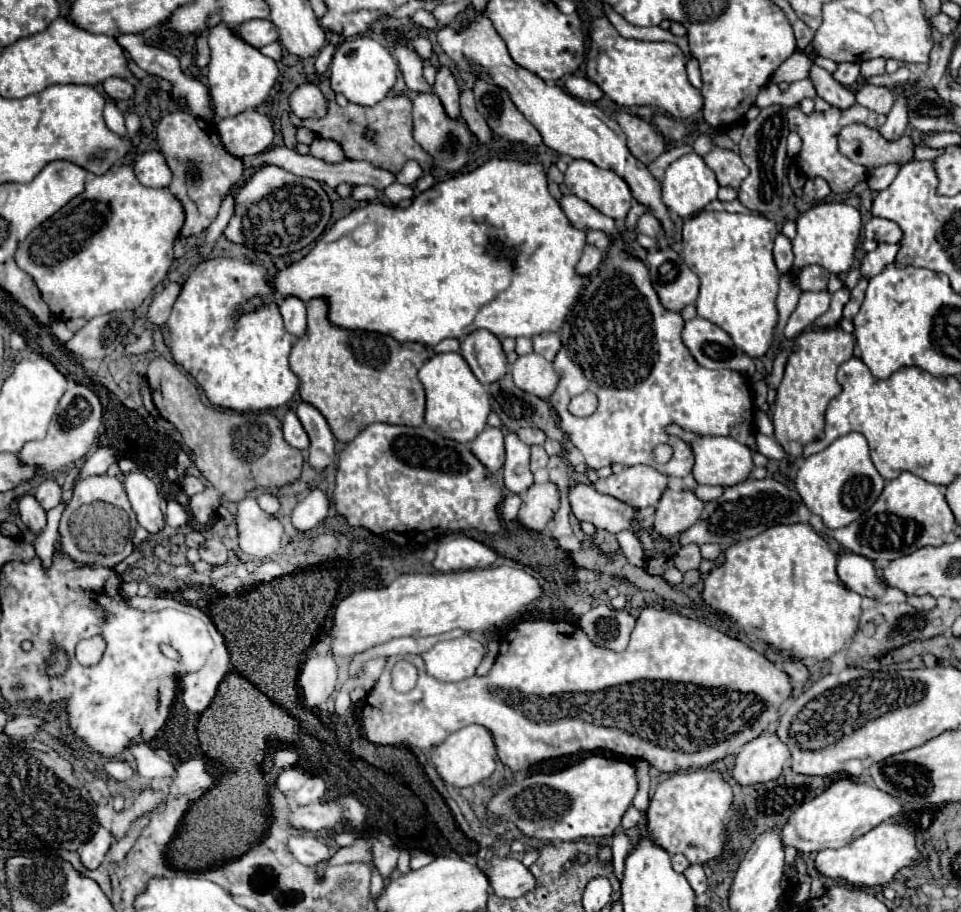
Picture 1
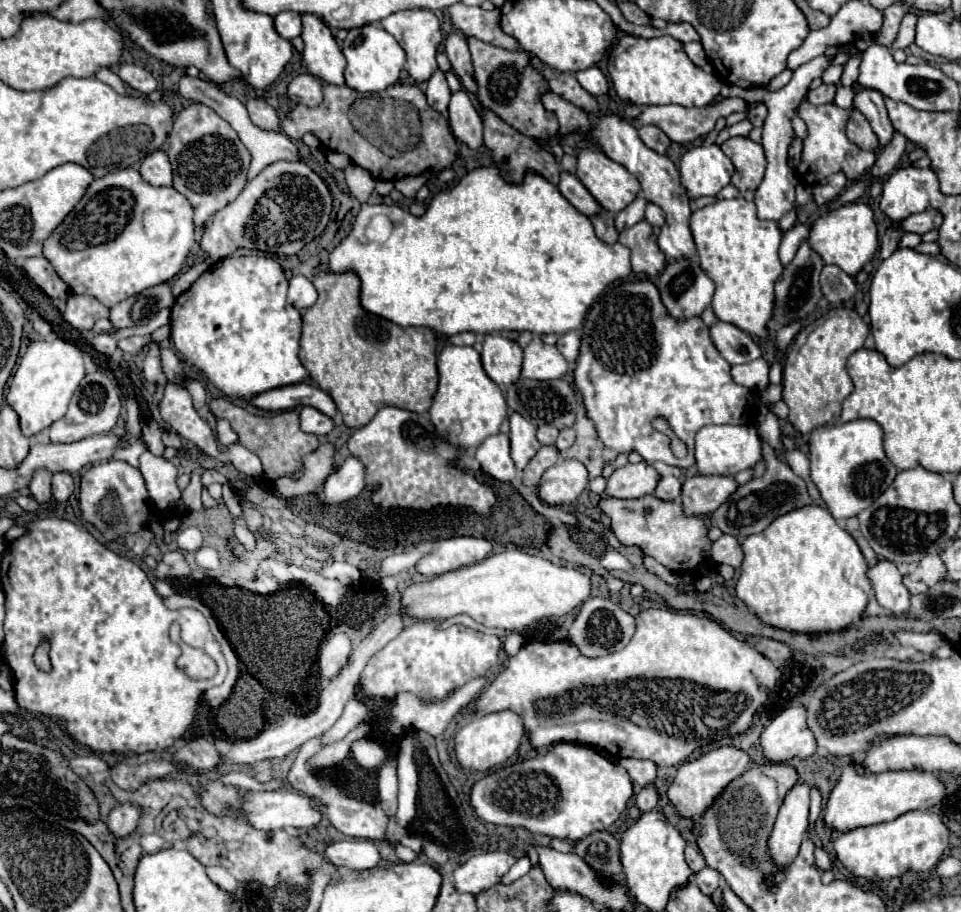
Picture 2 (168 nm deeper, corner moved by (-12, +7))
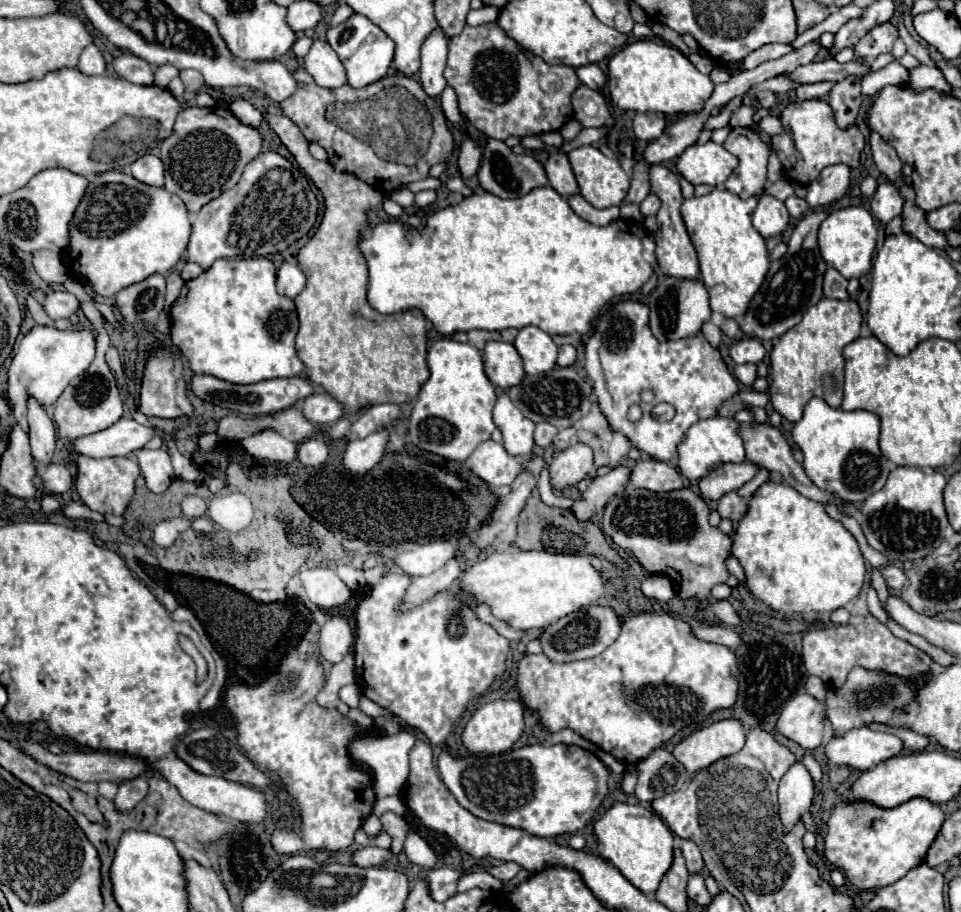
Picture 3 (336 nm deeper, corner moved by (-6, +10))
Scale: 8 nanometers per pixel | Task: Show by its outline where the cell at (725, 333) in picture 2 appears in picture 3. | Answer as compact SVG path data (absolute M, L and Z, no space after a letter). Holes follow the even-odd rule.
M744 338L730 348L730 358L736 364L758 364L762 362L766 350L756 338Z

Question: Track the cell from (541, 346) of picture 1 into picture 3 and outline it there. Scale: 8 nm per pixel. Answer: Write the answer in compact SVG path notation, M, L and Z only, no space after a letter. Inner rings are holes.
M558 346L558 366L572 366L576 362L576 348L574 346Z

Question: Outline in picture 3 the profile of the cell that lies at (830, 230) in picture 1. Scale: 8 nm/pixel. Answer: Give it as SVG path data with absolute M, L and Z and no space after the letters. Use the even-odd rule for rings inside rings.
M850 206L836 212L830 212L828 218L822 222L818 232L820 254L824 262L836 268L844 278L862 278L872 268L872 256L876 248L876 224L872 214L862 206Z

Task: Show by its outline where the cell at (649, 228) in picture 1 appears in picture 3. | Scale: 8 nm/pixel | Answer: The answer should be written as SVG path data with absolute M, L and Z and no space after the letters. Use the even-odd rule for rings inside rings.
M650 192L650 194L644 198L644 202L640 204L642 216L656 216L658 208L660 208L660 200L658 200L658 196L656 196L654 192Z

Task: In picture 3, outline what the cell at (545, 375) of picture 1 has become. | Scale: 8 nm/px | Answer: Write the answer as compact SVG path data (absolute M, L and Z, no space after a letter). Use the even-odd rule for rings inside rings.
M526 326L514 338L514 346L524 360L526 374L548 372L556 366L556 344L548 332L536 326Z

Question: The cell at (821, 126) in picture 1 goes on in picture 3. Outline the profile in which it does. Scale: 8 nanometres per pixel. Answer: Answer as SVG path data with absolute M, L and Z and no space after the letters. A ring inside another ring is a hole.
M826 100L790 102L782 110L780 120L782 120L782 134L772 136L770 142L790 182L806 186L814 182L826 166L832 164L848 164L850 168L860 166L860 154L864 150L864 134L860 132L858 126L850 126L846 130L838 128Z

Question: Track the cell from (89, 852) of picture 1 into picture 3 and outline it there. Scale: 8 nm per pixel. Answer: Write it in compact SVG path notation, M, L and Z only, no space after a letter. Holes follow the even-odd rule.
M136 776L132 780L124 780L120 782L120 788L118 788L118 794L114 798L116 802L116 808L122 810L122 812L128 812L132 810L148 792L148 782L144 776Z

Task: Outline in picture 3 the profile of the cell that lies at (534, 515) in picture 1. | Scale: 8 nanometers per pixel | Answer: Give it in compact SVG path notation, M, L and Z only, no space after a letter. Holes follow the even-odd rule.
M576 442L570 448L562 450L550 464L550 480L552 486L564 490L568 486L584 480L590 470L594 470L594 452L588 444Z

